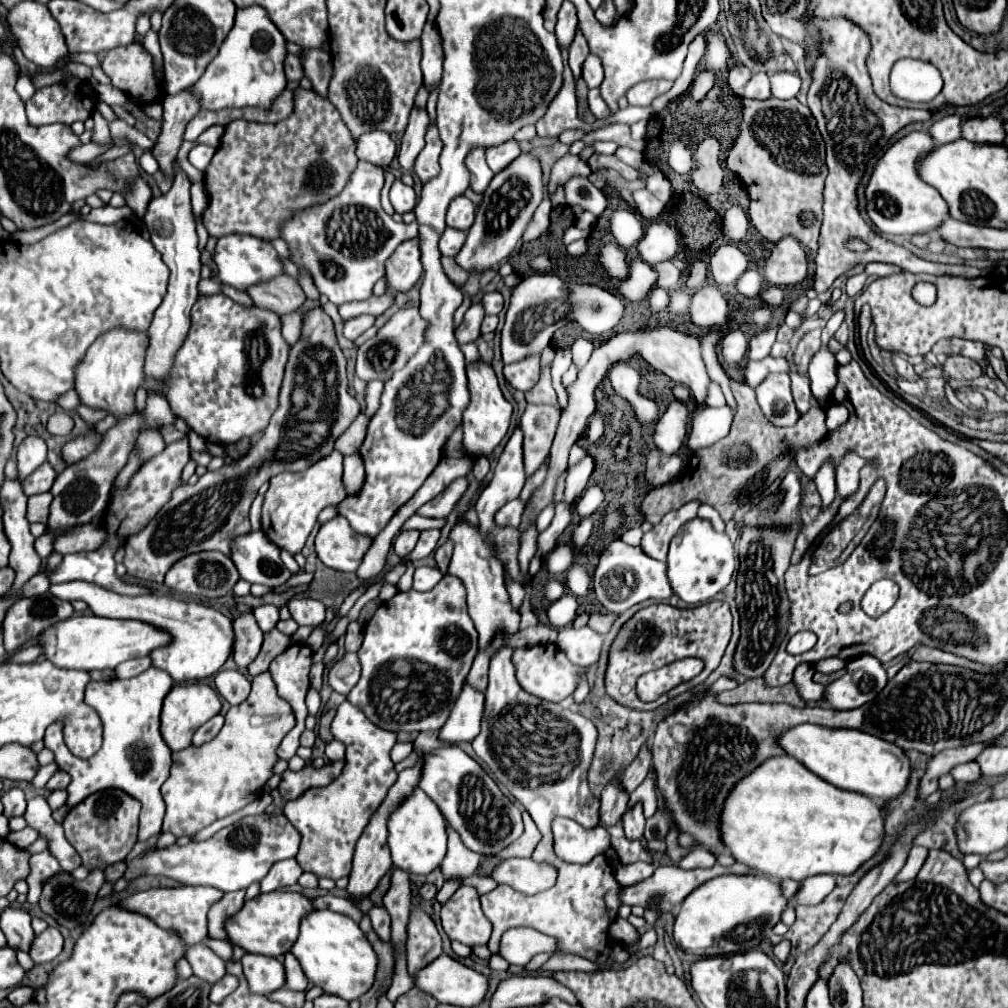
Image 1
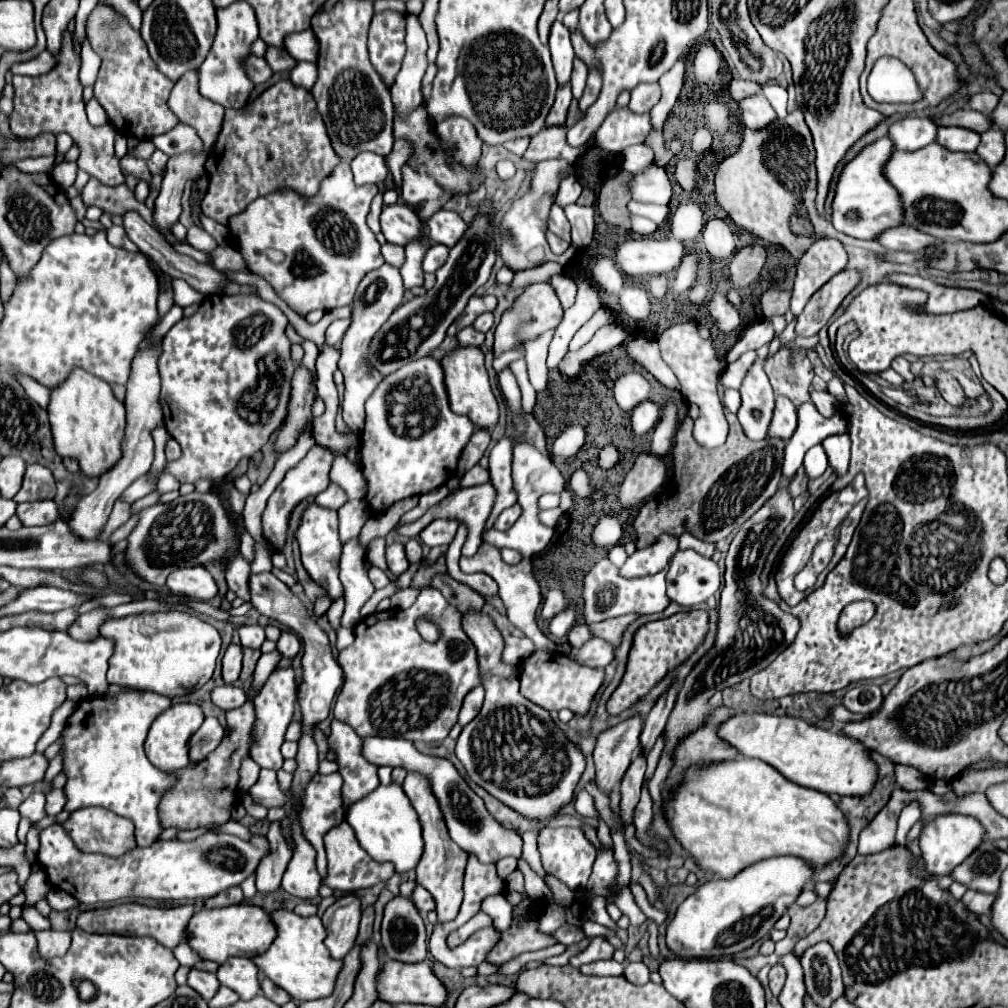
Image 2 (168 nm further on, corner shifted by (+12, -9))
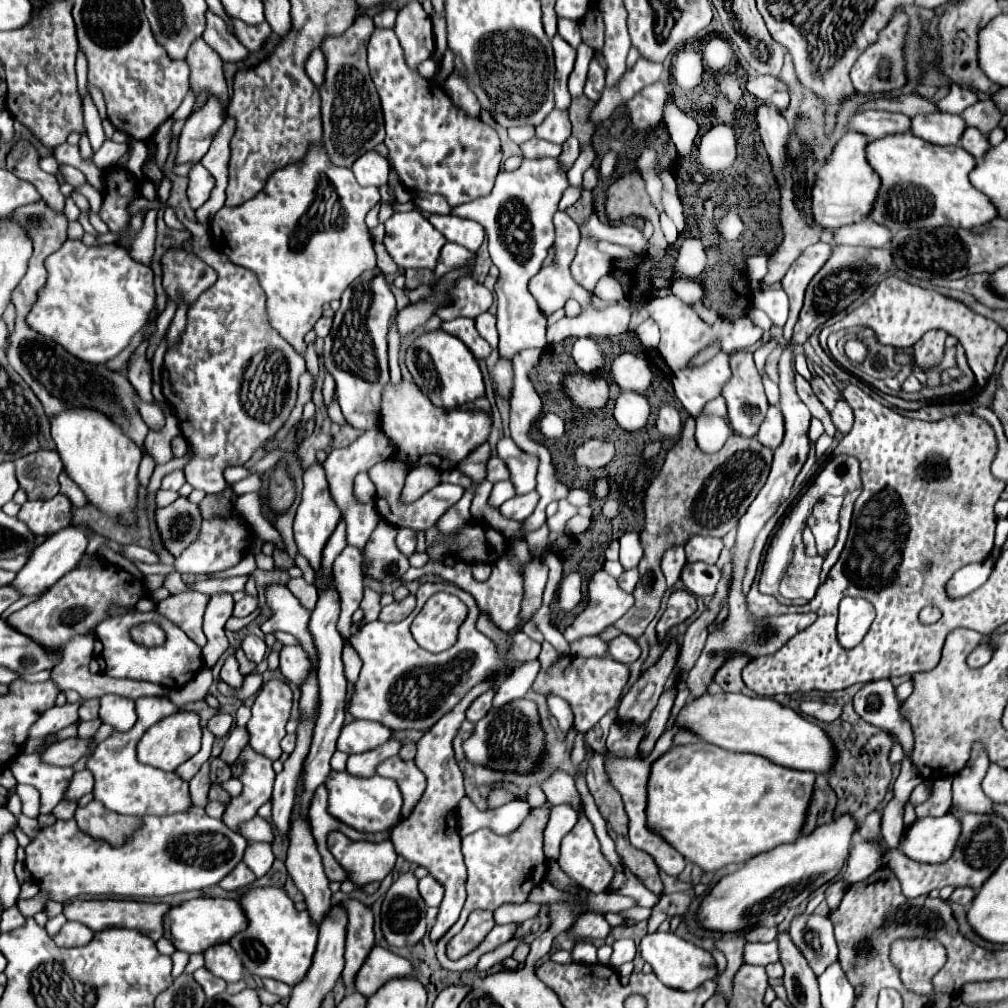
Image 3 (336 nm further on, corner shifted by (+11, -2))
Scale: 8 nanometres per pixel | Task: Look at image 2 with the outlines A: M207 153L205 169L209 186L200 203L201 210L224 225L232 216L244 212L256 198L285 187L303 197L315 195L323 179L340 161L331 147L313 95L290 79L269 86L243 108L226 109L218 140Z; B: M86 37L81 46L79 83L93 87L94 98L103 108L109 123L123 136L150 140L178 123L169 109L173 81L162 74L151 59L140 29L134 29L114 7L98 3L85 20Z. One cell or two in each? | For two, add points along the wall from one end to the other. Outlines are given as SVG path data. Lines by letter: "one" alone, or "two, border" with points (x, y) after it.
A: one
B: two, border (87, 36), (90, 47), (100, 58), (93, 85)

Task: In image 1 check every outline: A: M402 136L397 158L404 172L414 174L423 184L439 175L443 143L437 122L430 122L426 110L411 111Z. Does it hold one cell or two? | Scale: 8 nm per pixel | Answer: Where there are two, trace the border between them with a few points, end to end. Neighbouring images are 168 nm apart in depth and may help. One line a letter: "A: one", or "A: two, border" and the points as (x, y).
A: two, border (430, 122), (424, 134), (425, 144), (414, 161), (412, 172)

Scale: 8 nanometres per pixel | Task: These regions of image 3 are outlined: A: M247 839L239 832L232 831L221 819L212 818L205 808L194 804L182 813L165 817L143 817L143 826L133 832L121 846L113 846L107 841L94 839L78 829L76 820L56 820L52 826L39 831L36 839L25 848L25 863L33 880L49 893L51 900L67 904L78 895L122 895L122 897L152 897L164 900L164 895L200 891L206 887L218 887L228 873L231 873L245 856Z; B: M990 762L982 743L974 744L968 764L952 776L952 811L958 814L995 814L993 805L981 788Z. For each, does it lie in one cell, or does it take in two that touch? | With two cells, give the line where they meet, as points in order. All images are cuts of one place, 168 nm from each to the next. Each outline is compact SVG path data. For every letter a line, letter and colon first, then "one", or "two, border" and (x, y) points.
A: one
B: one

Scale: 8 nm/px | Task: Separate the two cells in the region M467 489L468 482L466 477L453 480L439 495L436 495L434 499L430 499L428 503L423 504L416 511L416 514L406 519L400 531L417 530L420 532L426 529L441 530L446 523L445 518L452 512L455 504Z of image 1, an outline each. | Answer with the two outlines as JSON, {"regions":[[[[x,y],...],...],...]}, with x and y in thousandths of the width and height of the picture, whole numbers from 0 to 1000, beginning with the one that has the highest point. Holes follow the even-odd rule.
{"regions":[[[[456,473],[445,479],[436,491],[419,501],[413,510],[425,514],[443,514],[451,500],[464,485],[462,473]]],[[[411,510],[408,511],[406,515],[403,515],[402,518],[400,518],[397,527],[414,526],[417,528],[423,525],[438,526],[438,523],[440,523],[439,521],[441,519],[441,514],[425,514],[415,510]]]]}

